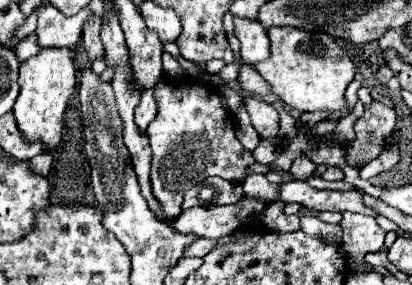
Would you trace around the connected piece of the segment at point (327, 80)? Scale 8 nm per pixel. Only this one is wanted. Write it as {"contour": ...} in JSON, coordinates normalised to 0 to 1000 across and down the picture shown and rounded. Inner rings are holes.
{"contour":[[[716,95],[653,102],[658,193],[619,221],[619,249],[658,298],[658,319],[721,389],[837,389],[837,312],[862,270],[862,228],[794,116],[750,116]]]}

